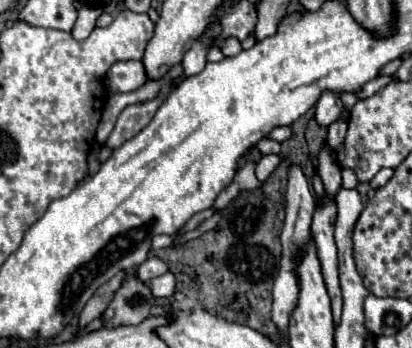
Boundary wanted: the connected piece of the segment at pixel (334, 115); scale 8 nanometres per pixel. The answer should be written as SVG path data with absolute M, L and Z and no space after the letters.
M324 90L320 100L316 102L316 120L318 120L318 124L330 126L332 122L336 122L340 118L342 108L344 108L344 104L342 104L340 96L336 92Z

